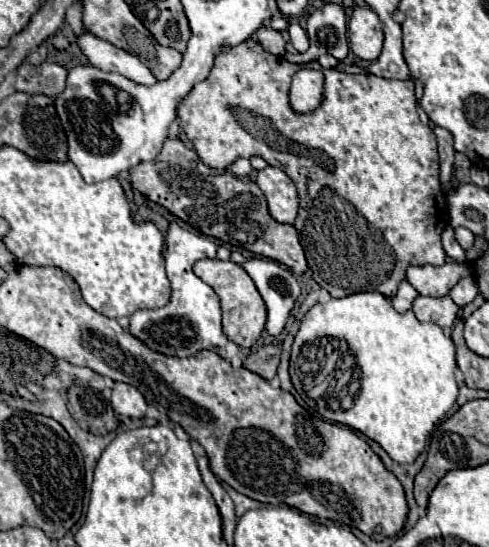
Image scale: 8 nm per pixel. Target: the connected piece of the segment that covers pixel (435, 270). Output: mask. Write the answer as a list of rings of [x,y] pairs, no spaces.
[[[445,263],[445,265],[409,265],[407,281],[425,295],[443,297],[453,289],[453,285],[465,275],[471,273],[471,265],[465,263]]]

